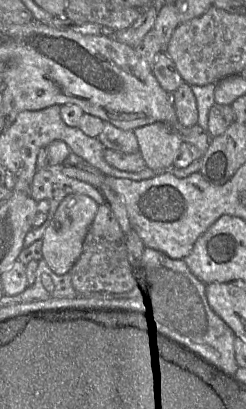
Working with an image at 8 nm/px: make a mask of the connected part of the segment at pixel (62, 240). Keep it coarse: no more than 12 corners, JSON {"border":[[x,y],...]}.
{"border":[[61,201],[41,240],[53,273],[78,260],[99,204]]}

